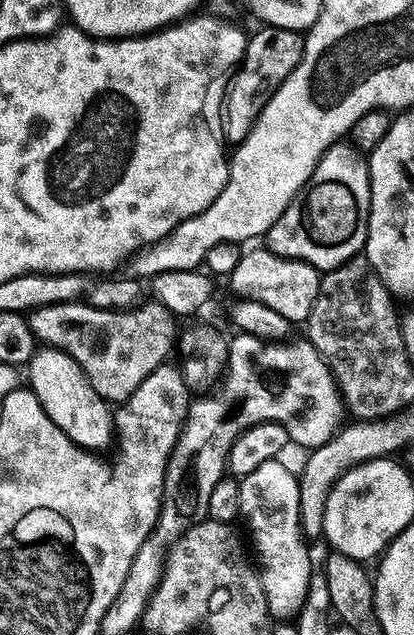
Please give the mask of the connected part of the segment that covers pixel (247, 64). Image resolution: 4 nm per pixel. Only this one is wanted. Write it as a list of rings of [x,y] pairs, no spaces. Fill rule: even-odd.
[[[264,25],[263,30],[252,33],[247,39],[241,65],[230,75],[229,85],[225,90],[225,109],[223,111],[223,137],[228,143],[238,144],[249,136],[261,108],[265,108],[273,92],[297,68],[303,55],[304,35],[298,30],[277,28]],[[231,82],[231,87],[230,86]]]

